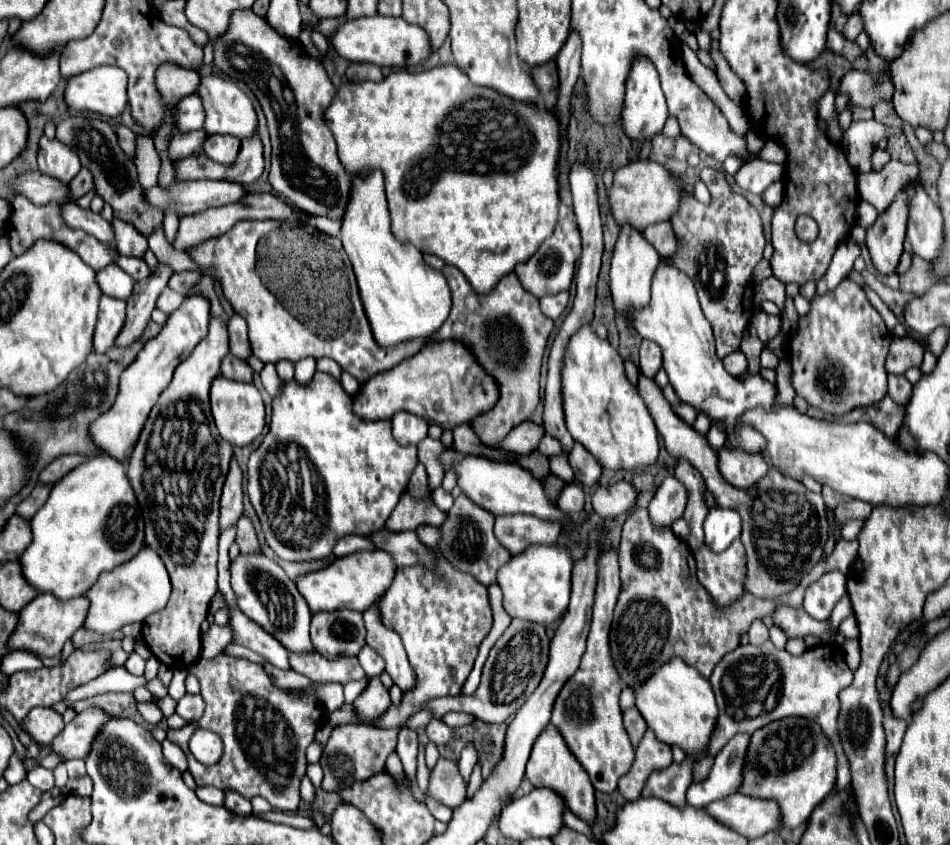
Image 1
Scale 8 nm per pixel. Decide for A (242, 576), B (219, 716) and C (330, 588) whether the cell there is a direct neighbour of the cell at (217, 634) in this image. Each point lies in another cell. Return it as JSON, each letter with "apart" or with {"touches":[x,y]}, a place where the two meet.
{"A":"apart","B":{"touches":[211,657]},"C":"apart"}

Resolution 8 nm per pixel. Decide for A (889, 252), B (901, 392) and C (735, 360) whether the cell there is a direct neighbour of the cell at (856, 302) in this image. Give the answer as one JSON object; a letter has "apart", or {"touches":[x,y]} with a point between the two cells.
{"A":"apart","B":{"touches":[887,384]},"C":"apart"}

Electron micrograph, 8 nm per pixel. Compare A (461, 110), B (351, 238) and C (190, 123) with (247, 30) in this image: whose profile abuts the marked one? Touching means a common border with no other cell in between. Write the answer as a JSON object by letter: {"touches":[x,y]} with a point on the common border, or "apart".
{"A":{"touches":[333,135]},"B":{"touches":[348,198]},"C":"apart"}

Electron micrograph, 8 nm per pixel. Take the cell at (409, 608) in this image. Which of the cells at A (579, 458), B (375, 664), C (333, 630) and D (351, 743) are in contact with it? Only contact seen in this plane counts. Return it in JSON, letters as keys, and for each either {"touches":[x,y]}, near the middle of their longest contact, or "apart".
{"A":"apart","B":"apart","C":"apart","D":{"touches":[384,727]}}

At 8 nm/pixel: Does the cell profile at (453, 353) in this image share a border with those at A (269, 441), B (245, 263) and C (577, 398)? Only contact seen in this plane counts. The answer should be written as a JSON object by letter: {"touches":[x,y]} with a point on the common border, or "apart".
{"A":{"touches":[364,418]},"B":{"touches":[395,365]},"C":"apart"}

